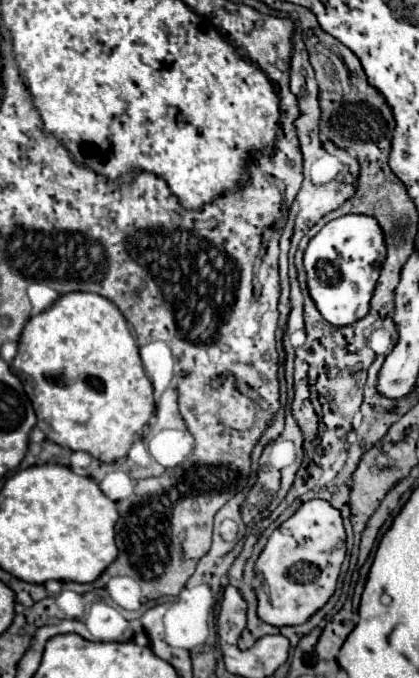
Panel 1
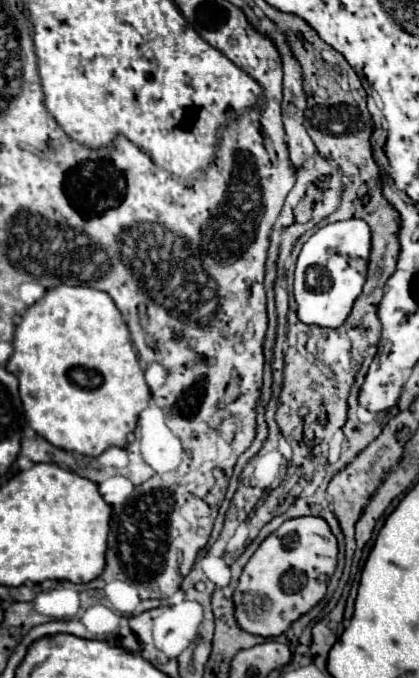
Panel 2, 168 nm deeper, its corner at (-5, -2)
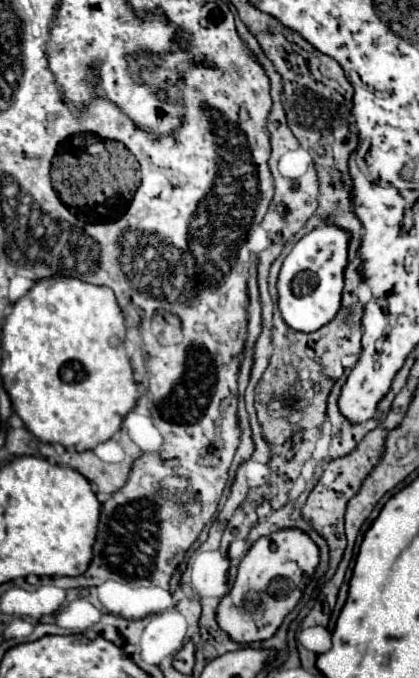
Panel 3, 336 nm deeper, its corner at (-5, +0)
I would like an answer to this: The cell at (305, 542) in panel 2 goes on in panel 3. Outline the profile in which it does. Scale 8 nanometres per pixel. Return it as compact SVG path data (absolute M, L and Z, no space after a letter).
M298 527L280 529L270 537L258 539L240 561L234 587L218 605L216 617L220 627L238 643L270 639L282 625L284 617L298 605L308 579L318 569L318 563L318 545Z

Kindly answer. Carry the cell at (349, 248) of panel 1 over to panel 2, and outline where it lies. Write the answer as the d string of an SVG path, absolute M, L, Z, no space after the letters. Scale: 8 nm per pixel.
M348 219L340 223L330 223L320 227L302 247L296 271L294 271L294 299L298 305L298 319L306 325L318 327L340 327L350 315L354 299L362 293L362 283L366 281L366 263L370 255L370 229L362 219Z

